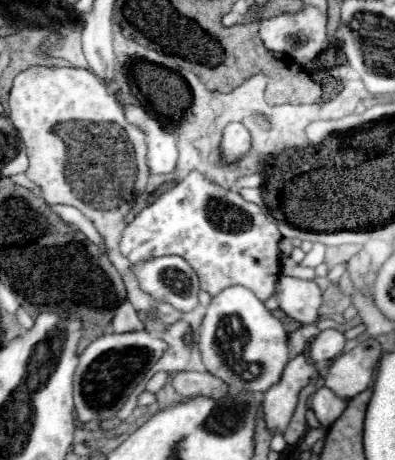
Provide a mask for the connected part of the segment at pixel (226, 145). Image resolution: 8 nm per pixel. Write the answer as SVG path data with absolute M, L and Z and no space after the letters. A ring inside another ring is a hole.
M229 125L223 133L221 141L221 155L223 163L233 163L233 159L241 159L251 145L251 135L243 125Z

